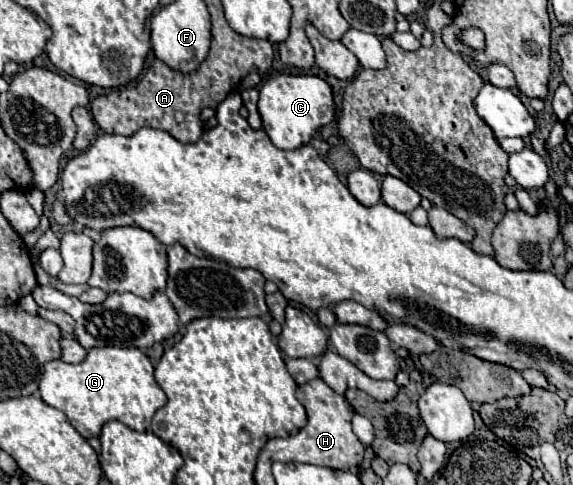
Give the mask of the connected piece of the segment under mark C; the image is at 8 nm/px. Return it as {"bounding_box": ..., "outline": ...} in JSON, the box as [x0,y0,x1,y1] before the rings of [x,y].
{"bounding_box":[259,75,335,149],"outline":[[[277,75],[261,85],[259,113],[263,129],[277,149],[297,149],[331,121],[335,121],[335,101],[331,85],[319,75]]]}

